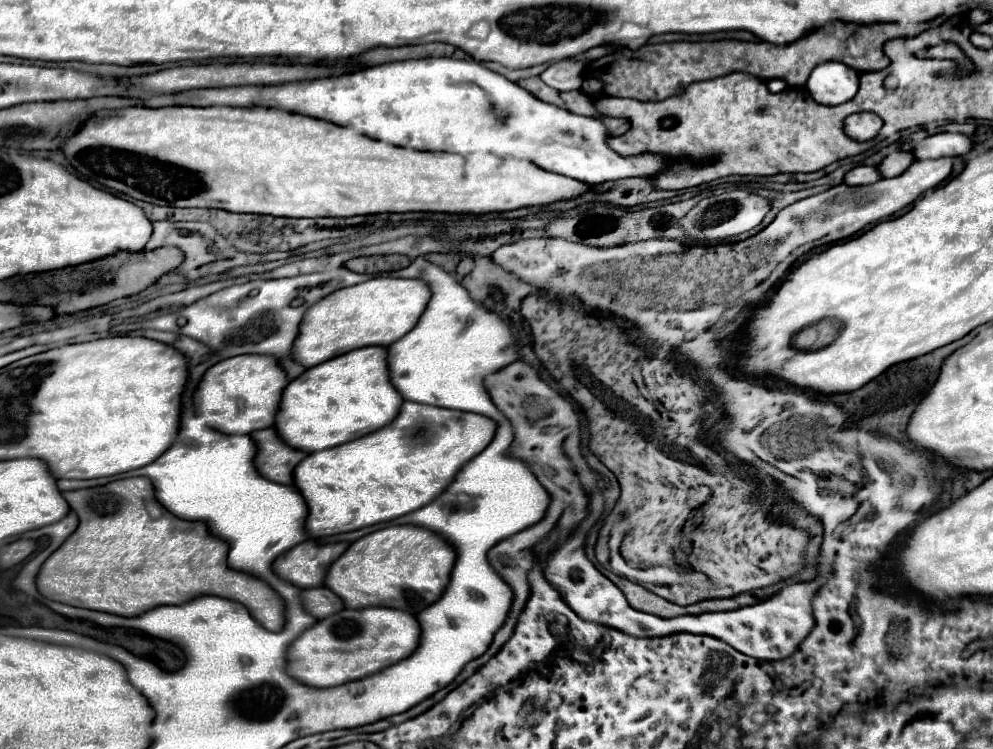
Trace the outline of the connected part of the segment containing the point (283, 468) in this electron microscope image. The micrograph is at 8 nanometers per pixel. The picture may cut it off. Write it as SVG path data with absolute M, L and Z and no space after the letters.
M274 428L258 430L252 432L250 436L256 444L254 464L260 476L278 484L292 484L294 468L302 462L302 458L306 458L306 452L286 446L278 438Z

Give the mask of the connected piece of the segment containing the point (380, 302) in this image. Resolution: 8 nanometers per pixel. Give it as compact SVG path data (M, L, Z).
M378 276L356 286L340 288L306 310L292 346L292 358L304 368L312 368L356 348L390 346L414 328L428 300L430 288L422 280Z

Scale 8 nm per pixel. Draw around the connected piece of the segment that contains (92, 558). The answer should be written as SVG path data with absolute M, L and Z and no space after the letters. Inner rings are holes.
M122 478L106 486L62 492L62 496L68 502L70 510L78 514L80 522L78 528L66 538L66 542L56 552L52 552L52 556L48 556L48 560L40 566L40 572L36 576L36 588L44 598L116 616L138 616L162 604L184 604L198 596L220 596L244 604L254 616L254 620L266 630L282 630L282 598L262 580L228 568L228 546L224 552L224 542L210 536L204 522L180 520L174 518L168 510L164 510L154 498L154 488L148 478Z

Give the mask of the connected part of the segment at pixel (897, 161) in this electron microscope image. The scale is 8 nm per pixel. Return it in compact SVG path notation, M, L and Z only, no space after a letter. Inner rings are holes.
M894 152L894 154L886 156L876 168L882 178L894 178L894 176L902 174L912 162L914 162L914 156L910 152Z

